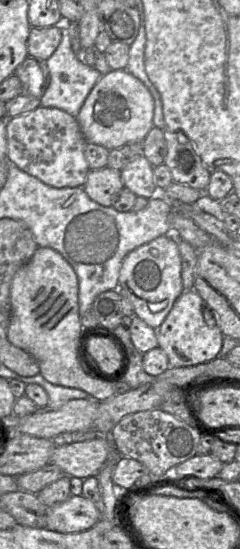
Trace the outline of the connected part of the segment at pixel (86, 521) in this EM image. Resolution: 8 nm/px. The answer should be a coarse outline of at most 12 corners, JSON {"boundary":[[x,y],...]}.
{"boundary":[[71,495],[47,507],[46,528],[79,533],[101,520],[94,502]]}

